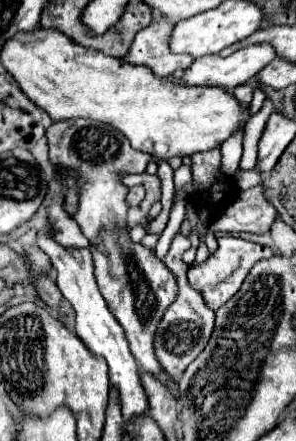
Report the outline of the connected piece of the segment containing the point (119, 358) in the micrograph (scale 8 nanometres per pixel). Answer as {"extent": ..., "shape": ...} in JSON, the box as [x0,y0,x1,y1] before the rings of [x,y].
{"extent":[38,225,148,425],"shape":[[[44,225],[38,231],[38,247],[48,253],[52,267],[58,271],[56,277],[56,285],[60,287],[62,295],[72,303],[74,311],[76,311],[76,335],[82,339],[82,343],[90,349],[92,355],[102,357],[108,363],[108,377],[110,377],[110,385],[114,389],[118,389],[120,393],[120,405],[122,405],[122,419],[124,425],[128,425],[132,419],[142,417],[144,413],[148,413],[148,397],[146,391],[142,387],[142,379],[140,379],[140,369],[138,363],[134,361],[134,355],[128,349],[128,341],[126,335],[122,333],[120,323],[114,319],[114,315],[108,311],[106,301],[102,299],[98,285],[96,285],[96,277],[94,277],[94,261],[92,261],[92,253],[88,249],[66,249],[60,247],[52,237],[50,237],[50,227]]]}

